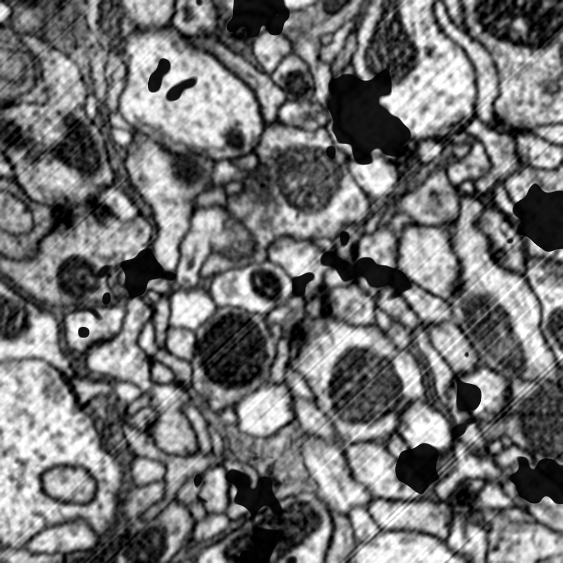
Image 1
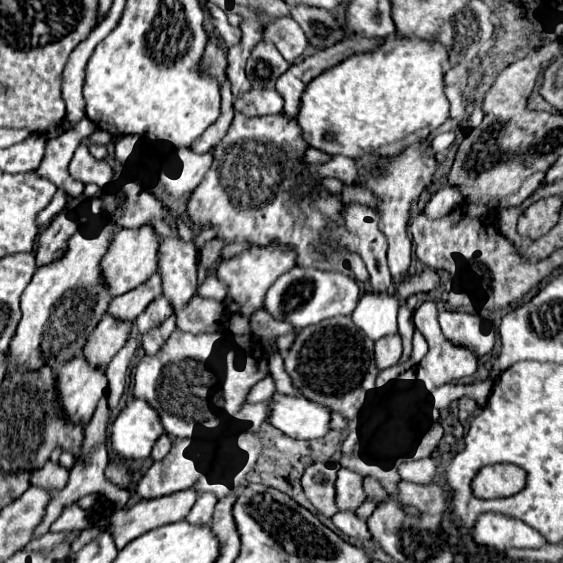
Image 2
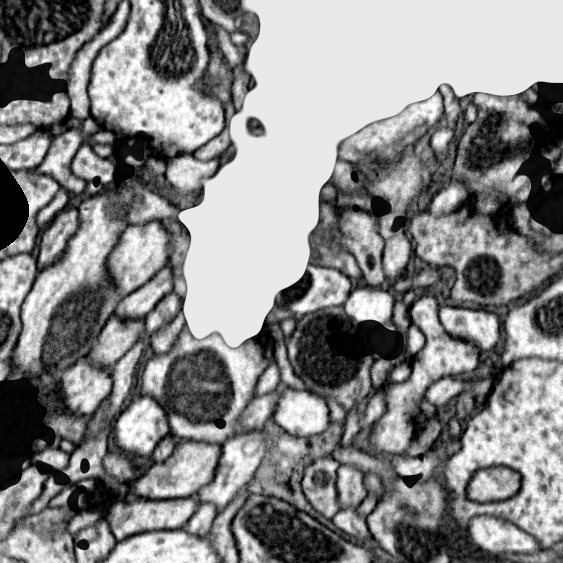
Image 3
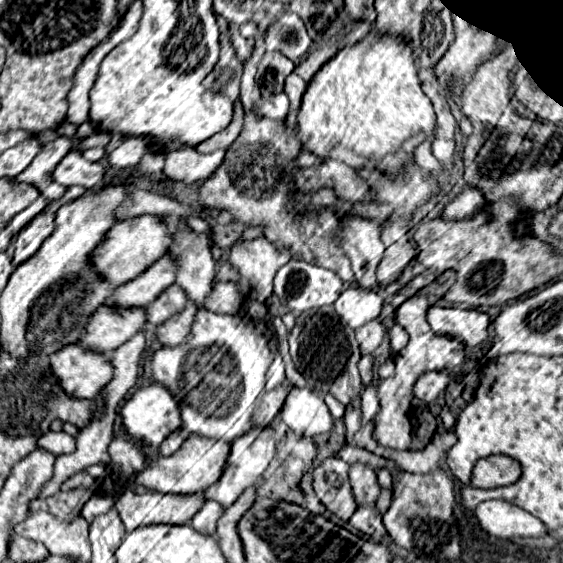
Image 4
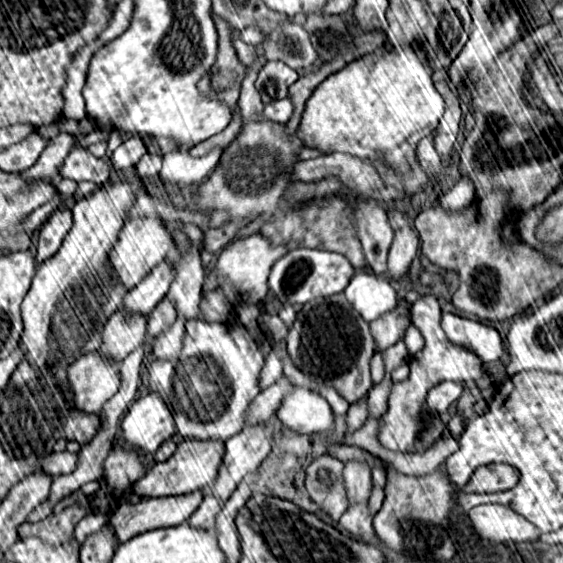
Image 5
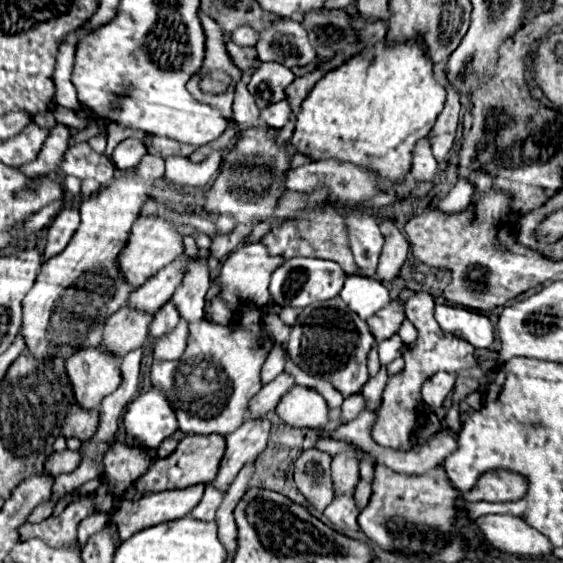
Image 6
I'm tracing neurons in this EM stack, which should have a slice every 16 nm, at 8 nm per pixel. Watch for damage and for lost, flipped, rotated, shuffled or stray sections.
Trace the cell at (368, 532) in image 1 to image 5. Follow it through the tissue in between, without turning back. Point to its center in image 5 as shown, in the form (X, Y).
(203, 518)

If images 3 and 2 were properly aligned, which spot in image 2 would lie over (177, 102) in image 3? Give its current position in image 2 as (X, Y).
(173, 88)

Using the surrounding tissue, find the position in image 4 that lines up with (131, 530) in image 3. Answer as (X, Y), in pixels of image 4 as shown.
(140, 521)

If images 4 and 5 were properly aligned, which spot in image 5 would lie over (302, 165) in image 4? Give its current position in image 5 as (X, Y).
(306, 158)

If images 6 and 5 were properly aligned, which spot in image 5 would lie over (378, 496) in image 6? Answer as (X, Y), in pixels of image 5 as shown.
(391, 497)

